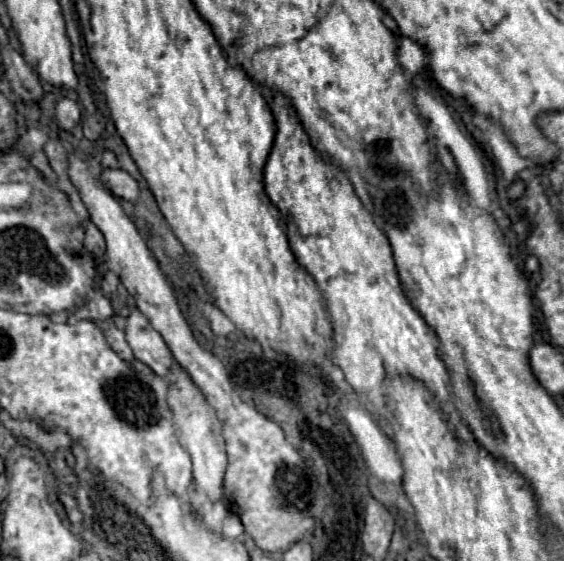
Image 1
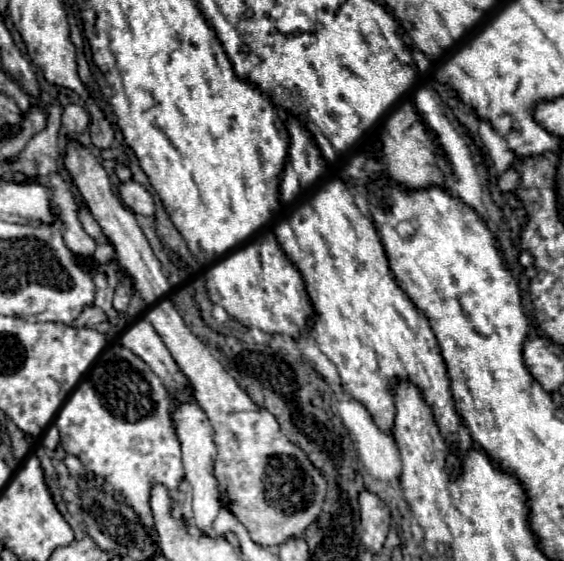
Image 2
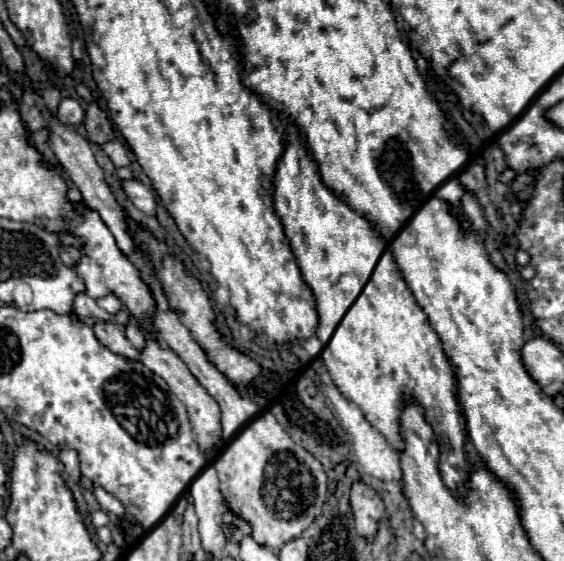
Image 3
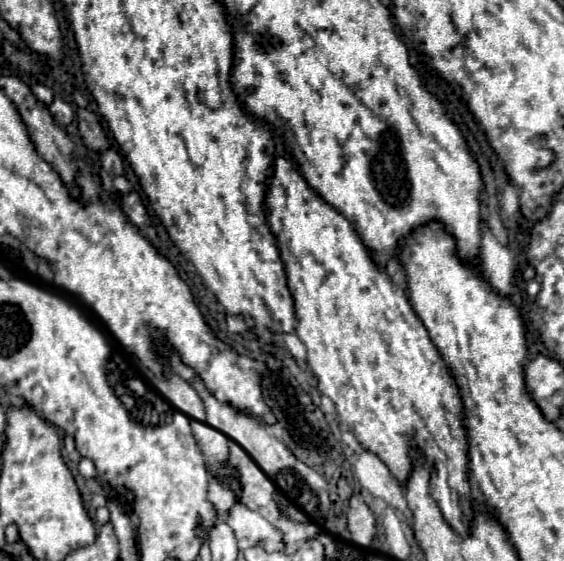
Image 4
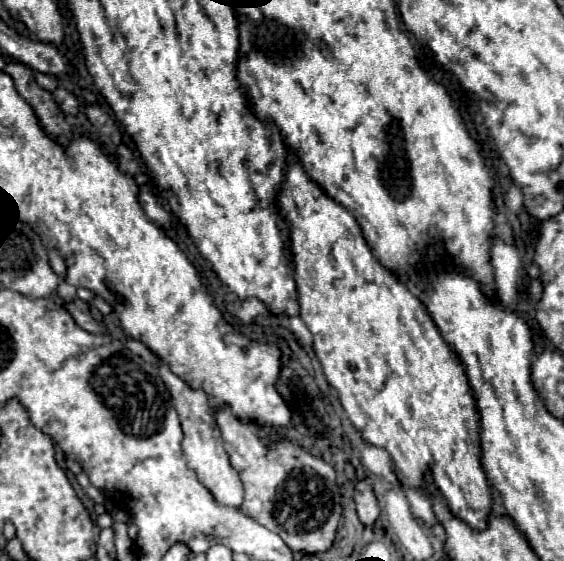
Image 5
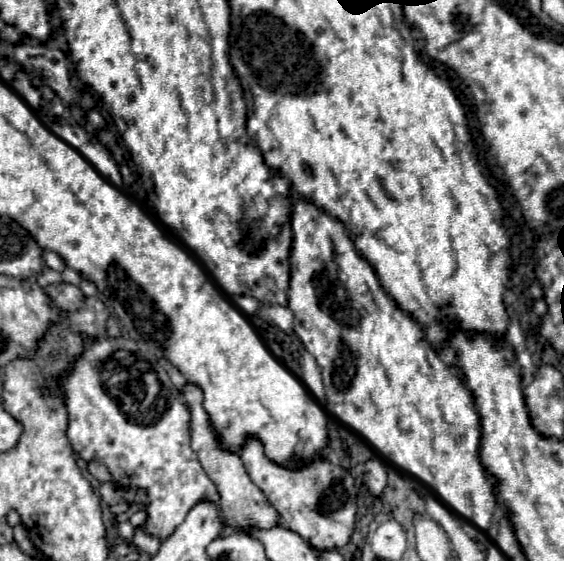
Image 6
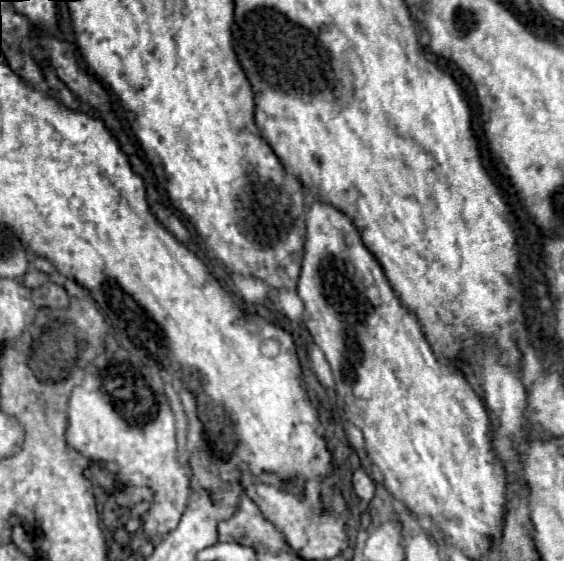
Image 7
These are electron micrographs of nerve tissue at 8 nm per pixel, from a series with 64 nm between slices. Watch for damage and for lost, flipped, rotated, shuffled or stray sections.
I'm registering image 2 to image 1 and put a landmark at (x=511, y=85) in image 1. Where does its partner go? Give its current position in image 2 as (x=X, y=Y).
(x=495, y=68)

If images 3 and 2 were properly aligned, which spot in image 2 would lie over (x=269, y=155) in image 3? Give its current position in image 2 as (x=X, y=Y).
(x=276, y=161)

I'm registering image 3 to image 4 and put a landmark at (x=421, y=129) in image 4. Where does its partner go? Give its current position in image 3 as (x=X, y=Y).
(x=433, y=134)

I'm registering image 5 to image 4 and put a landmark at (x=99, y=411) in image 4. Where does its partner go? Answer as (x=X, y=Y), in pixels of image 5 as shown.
(x=89, y=424)

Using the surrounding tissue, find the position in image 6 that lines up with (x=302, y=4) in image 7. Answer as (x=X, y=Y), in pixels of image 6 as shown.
(x=299, y=8)

